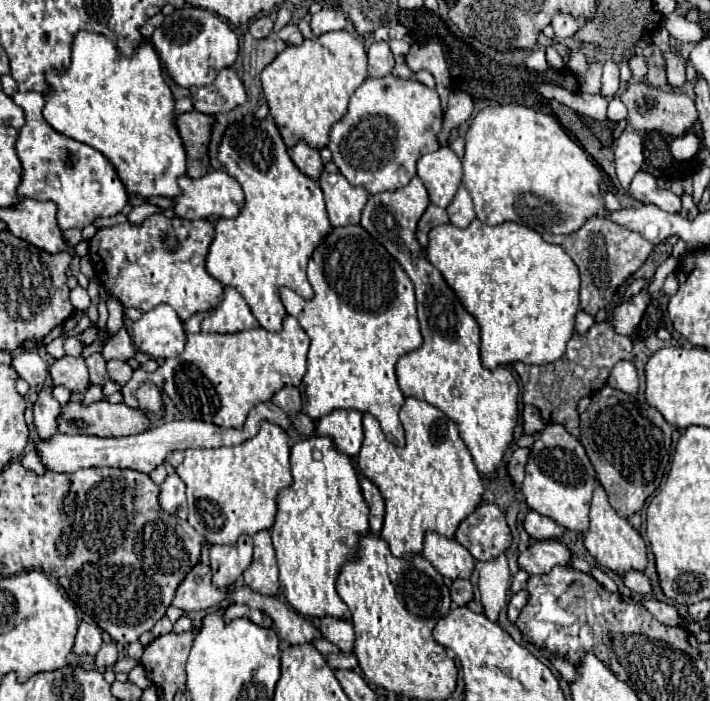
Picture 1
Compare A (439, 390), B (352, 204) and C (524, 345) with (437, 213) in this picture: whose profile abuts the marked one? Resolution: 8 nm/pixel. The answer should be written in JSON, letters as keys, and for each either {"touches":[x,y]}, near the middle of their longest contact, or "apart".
{"A":{"touches":[417,225]},"B":"apart","C":{"touches":[431,229]}}

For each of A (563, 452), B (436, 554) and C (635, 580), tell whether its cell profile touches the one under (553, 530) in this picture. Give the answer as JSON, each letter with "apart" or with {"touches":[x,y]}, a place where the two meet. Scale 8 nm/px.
{"A":{"touches":[549,517]},"B":"apart","C":"apart"}

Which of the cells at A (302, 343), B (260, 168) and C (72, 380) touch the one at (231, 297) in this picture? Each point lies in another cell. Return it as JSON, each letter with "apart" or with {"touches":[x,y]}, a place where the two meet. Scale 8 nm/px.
{"A":{"touches":[230,333]},"B":{"touches":[246,302]},"C":"apart"}

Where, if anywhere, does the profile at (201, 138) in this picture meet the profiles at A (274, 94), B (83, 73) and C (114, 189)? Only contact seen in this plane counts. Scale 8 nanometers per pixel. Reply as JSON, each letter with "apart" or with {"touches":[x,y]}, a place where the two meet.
{"A":"apart","B":{"touches":[182,144]},"C":"apart"}

